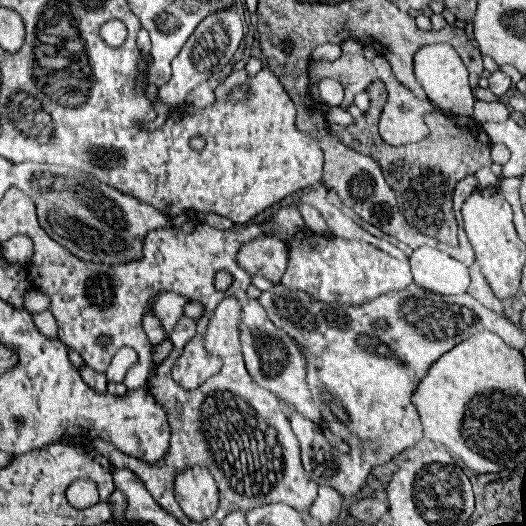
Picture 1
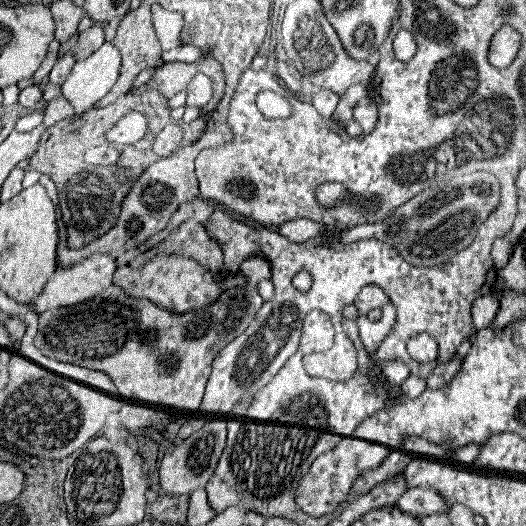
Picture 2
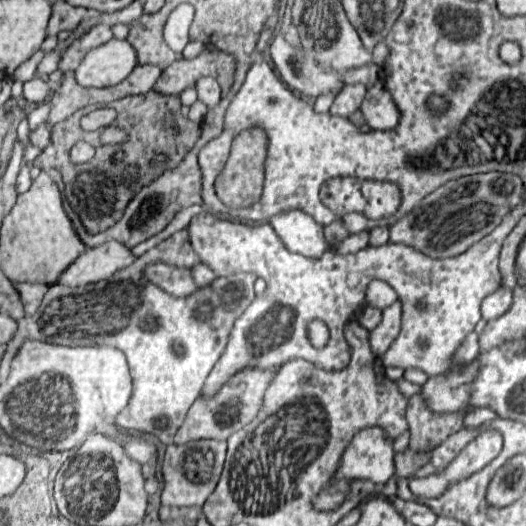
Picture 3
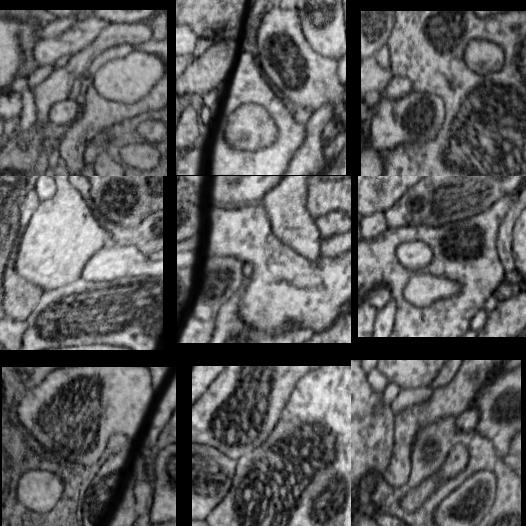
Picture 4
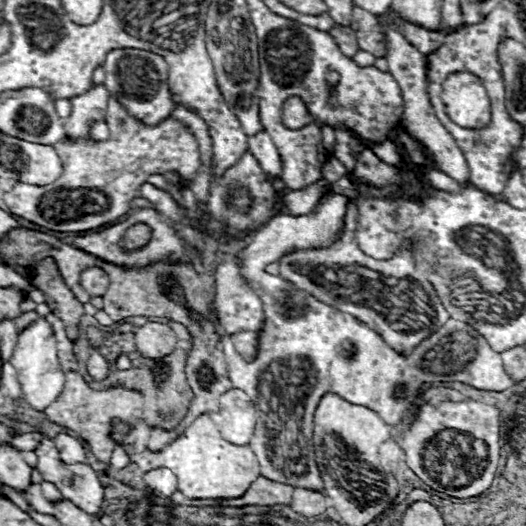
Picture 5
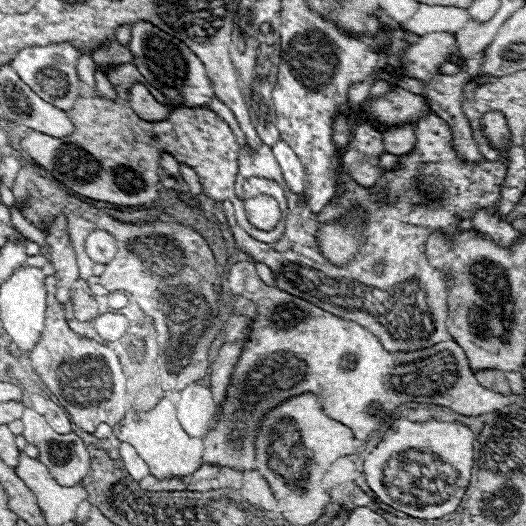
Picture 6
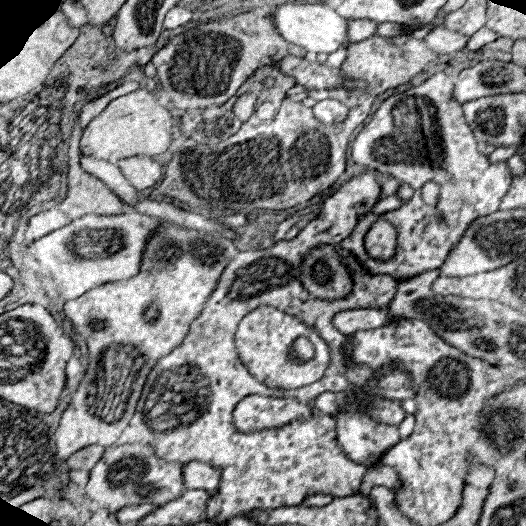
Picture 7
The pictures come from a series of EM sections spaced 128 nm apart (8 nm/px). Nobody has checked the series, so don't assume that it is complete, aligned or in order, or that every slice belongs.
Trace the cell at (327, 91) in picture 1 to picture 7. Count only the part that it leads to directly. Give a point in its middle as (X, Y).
(332, 112)

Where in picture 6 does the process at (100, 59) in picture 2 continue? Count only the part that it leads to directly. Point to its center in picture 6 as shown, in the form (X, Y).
(22, 301)

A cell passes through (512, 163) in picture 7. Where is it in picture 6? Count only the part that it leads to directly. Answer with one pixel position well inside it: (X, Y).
(85, 69)

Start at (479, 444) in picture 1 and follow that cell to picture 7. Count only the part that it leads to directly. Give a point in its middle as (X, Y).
(94, 251)

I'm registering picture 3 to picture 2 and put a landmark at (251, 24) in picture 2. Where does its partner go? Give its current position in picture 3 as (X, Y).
(255, 18)

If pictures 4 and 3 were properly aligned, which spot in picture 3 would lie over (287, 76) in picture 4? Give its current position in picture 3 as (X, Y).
(295, 81)

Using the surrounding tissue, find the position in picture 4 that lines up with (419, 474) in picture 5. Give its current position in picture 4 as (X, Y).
(98, 470)

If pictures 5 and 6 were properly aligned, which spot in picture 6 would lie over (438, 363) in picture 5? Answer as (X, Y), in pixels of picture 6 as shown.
(420, 386)

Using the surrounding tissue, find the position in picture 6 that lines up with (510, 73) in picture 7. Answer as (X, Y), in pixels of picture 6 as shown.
(3, 76)

